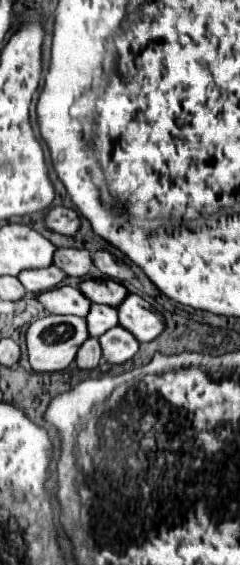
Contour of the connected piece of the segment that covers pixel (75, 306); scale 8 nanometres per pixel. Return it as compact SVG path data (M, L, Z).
M59 286L37 296L37 302L43 304L47 314L73 314L85 318L91 302L73 286Z

